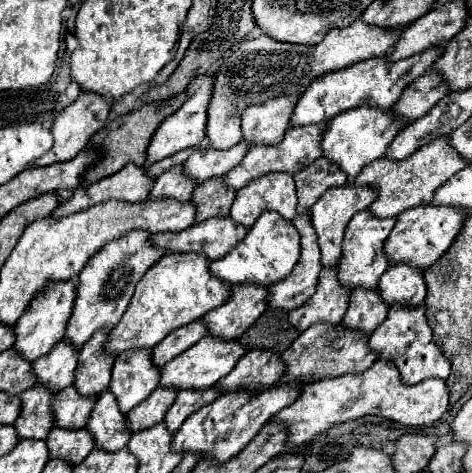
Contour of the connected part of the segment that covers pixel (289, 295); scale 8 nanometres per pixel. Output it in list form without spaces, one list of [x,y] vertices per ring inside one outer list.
[[[309,212],[297,214],[291,222],[301,236],[301,258],[285,280],[269,286],[269,308],[285,308],[285,312],[301,306],[301,302],[313,296],[319,272],[323,268],[317,234]]]

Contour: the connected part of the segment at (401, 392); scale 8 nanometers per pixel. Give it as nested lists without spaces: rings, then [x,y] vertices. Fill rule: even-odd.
[[[375,360],[371,368],[359,374],[345,374],[339,378],[319,380],[307,384],[303,394],[293,402],[293,406],[283,408],[271,422],[283,422],[289,428],[289,440],[285,450],[297,450],[313,442],[319,434],[327,432],[333,424],[355,420],[367,414],[379,414],[405,426],[425,426],[437,422],[449,406],[449,390],[445,380],[429,378],[421,384],[407,386],[399,378],[399,370],[389,360]]]

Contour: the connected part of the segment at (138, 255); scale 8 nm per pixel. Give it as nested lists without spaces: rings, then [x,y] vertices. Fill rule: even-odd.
[[[143,228],[125,232],[117,240],[105,244],[105,248],[101,248],[97,254],[93,254],[85,268],[79,272],[77,300],[73,316],[67,324],[65,338],[75,348],[81,348],[97,330],[113,330],[129,306],[137,282],[163,254],[163,248],[155,248],[151,244],[151,232]]]

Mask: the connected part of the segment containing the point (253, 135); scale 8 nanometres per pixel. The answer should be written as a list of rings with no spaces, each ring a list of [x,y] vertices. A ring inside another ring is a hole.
[[[277,96],[265,104],[253,104],[243,112],[245,140],[251,144],[277,144],[283,140],[299,96]]]

